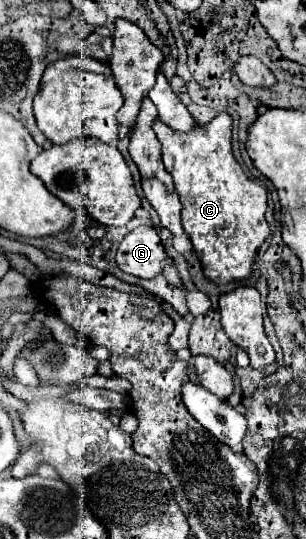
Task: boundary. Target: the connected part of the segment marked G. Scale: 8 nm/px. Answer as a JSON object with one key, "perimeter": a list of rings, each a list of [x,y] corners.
{"perimeter":[[[138,226],[120,242],[116,264],[126,274],[150,280],[162,272],[164,256],[166,252],[158,232],[152,226]]]}

